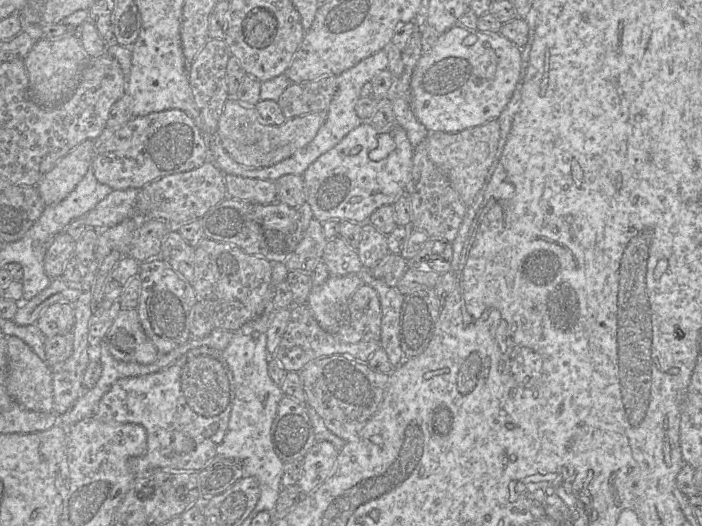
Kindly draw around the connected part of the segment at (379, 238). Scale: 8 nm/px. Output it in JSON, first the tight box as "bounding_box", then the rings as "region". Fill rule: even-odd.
{"bounding_box":[357,221,389,269],"region":[[[369,221],[361,224],[361,241],[357,253],[364,268],[372,269],[389,252],[387,235]]]}

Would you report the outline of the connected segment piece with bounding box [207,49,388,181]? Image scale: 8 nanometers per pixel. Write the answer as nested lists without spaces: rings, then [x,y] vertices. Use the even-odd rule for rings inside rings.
[[[382,49],[361,60],[357,65],[337,76],[337,90],[329,104],[328,109],[326,110],[325,122],[319,128],[313,140],[305,147],[297,150],[292,156],[269,167],[248,167],[236,162],[223,147],[218,134],[215,134],[213,137],[207,136],[207,145],[209,151],[208,160],[212,160],[224,174],[229,173],[247,178],[275,181],[285,174],[303,175],[306,169],[318,157],[333,148],[351,130],[355,129],[363,122],[363,120],[361,120],[355,112],[356,102],[361,97],[361,89],[363,85],[366,82],[370,82],[378,72],[385,69],[388,69],[388,57],[386,52]]]

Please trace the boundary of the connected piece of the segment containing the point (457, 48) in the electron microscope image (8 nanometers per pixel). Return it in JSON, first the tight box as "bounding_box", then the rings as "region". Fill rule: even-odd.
{"bounding_box":[411,24,521,132],"region":[[[460,24],[440,34],[434,47],[421,54],[412,74],[411,109],[416,118],[429,132],[460,132],[498,119],[519,81],[521,50],[500,32],[480,31]]]}

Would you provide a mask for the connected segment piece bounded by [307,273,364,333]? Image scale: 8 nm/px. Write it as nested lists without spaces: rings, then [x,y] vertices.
[[[359,274],[330,275],[322,285],[311,290],[307,304],[325,331],[329,333],[338,331],[344,304],[362,284],[364,282]]]

